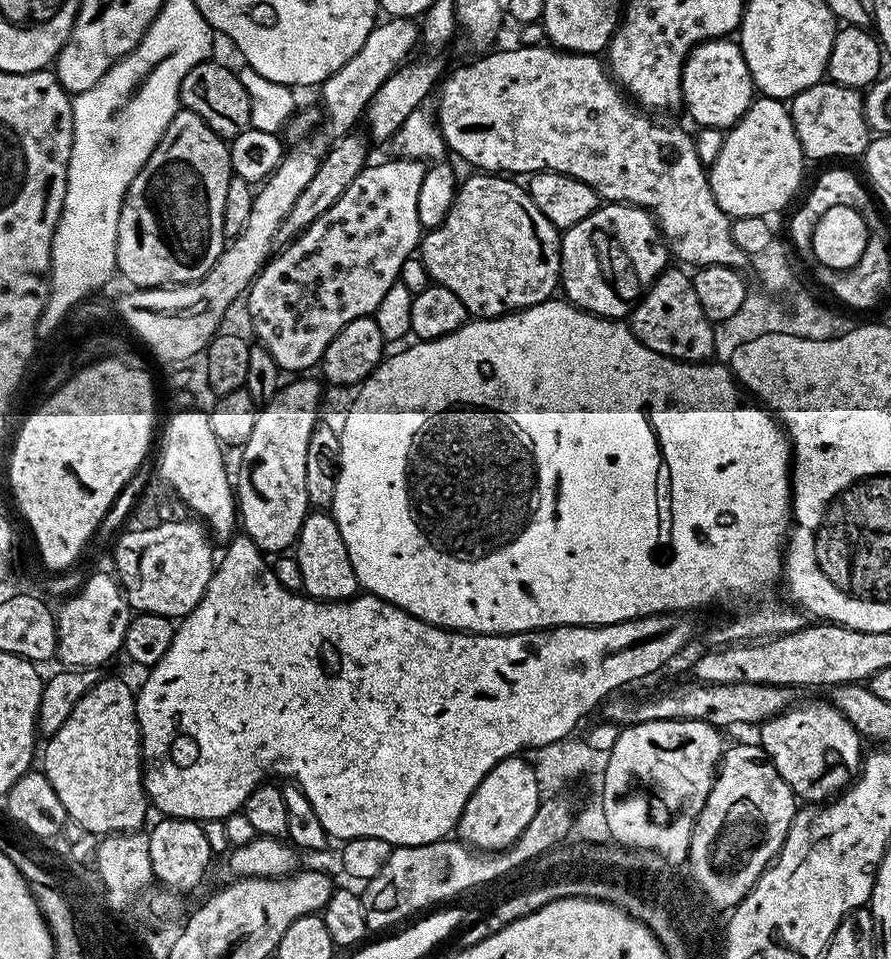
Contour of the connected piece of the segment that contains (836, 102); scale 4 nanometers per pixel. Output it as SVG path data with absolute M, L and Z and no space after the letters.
M831 82L815 84L792 97L790 111L798 142L809 161L832 162L835 156L860 158L869 146L870 129L864 117L864 98L855 88Z

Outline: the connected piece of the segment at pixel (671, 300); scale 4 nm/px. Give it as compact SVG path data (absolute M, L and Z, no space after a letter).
M669 266L645 291L630 313L630 327L646 347L663 356L685 362L704 362L716 348L712 321L706 318L698 294L694 294L692 276L679 267Z

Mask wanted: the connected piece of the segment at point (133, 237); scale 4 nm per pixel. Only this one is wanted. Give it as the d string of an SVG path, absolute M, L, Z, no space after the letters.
M187 110L177 112L124 195L116 239L119 275L124 275L132 283L129 285L136 288L167 288L202 279L215 266L226 247L222 210L226 206L226 186L230 186L232 175L232 154L225 140L210 130L198 114Z

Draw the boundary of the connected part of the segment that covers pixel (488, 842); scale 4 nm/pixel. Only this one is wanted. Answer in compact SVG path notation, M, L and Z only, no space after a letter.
M519 755L510 756L493 766L484 781L470 794L460 816L459 839L473 849L486 852L509 848L525 830L540 804L534 770Z

